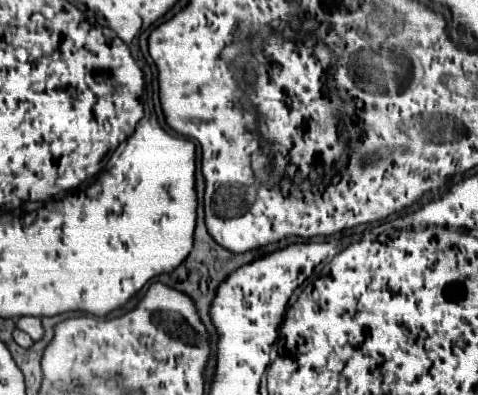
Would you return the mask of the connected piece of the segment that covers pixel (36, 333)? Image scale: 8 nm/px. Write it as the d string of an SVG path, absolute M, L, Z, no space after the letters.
M31 316L17 318L17 328L25 330L33 340L39 340L43 336L43 326L41 326L39 318L31 318Z

